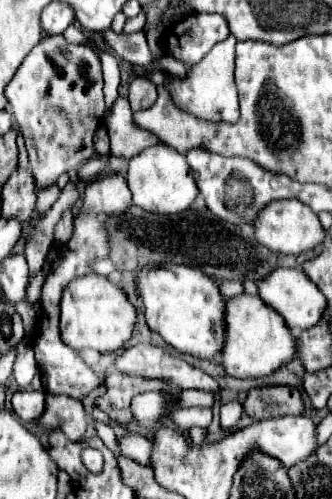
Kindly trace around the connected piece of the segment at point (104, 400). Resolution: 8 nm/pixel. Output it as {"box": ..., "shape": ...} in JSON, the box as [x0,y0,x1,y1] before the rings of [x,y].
{"box":[96,372,168,424],"shape":[[[110,372],[104,380],[104,394],[96,398],[96,406],[104,410],[110,420],[118,424],[130,424],[132,412],[130,412],[130,400],[138,392],[146,390],[168,390],[168,386],[160,380],[146,380],[146,378],[132,378],[120,372]]]}

